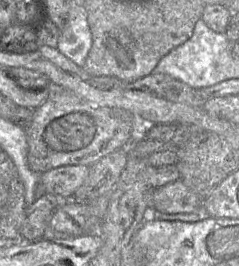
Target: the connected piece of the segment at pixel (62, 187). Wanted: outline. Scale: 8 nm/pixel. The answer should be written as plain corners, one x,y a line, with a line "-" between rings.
67,165
39,174
39,181
45,188
45,194
57,199
70,199
84,183
89,174
89,166

